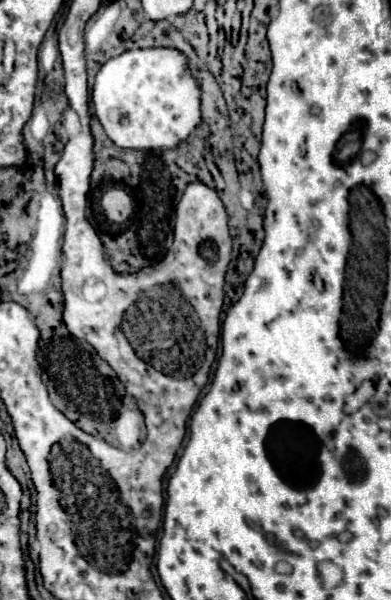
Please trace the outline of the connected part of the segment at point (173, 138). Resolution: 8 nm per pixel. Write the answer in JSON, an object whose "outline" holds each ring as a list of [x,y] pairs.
{"outline":[[[130,49],[106,61],[94,79],[92,103],[106,135],[124,149],[172,149],[202,121],[198,85],[186,67],[186,55],[176,49]]]}

